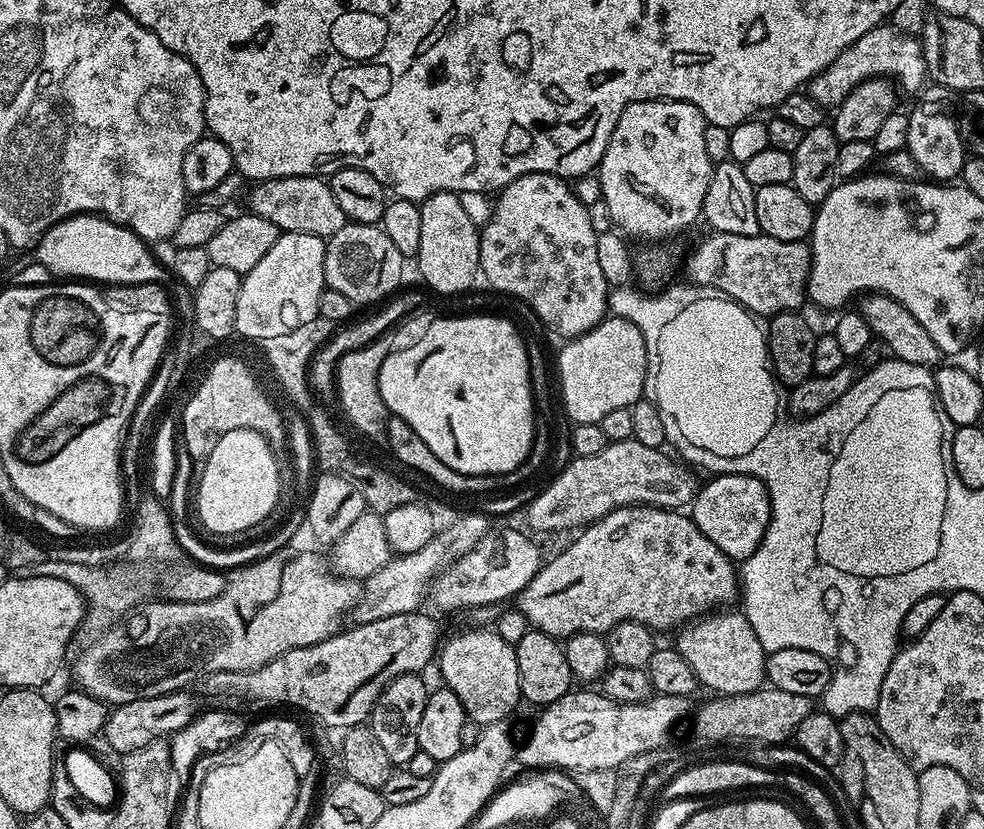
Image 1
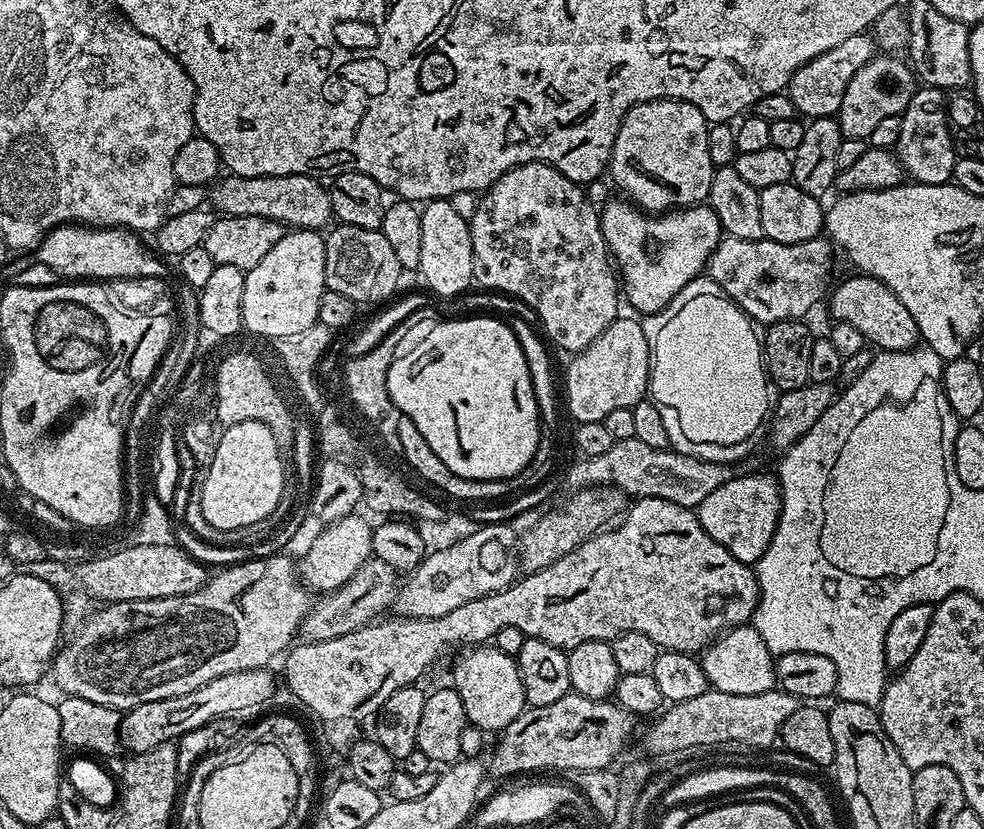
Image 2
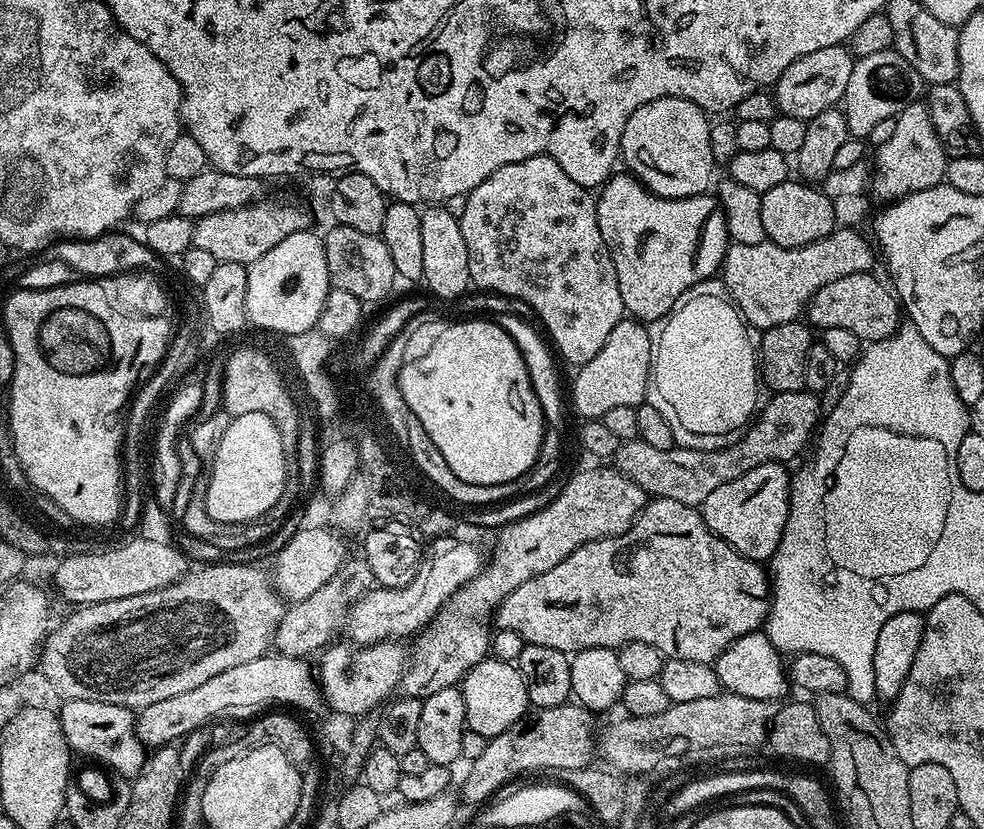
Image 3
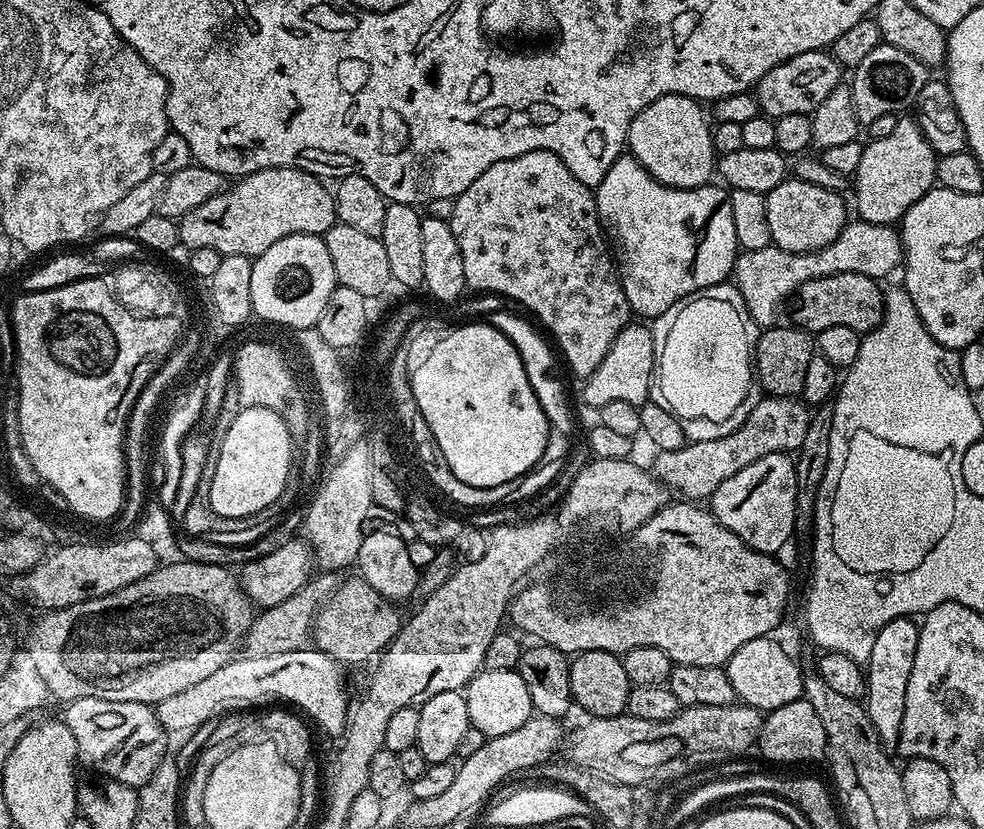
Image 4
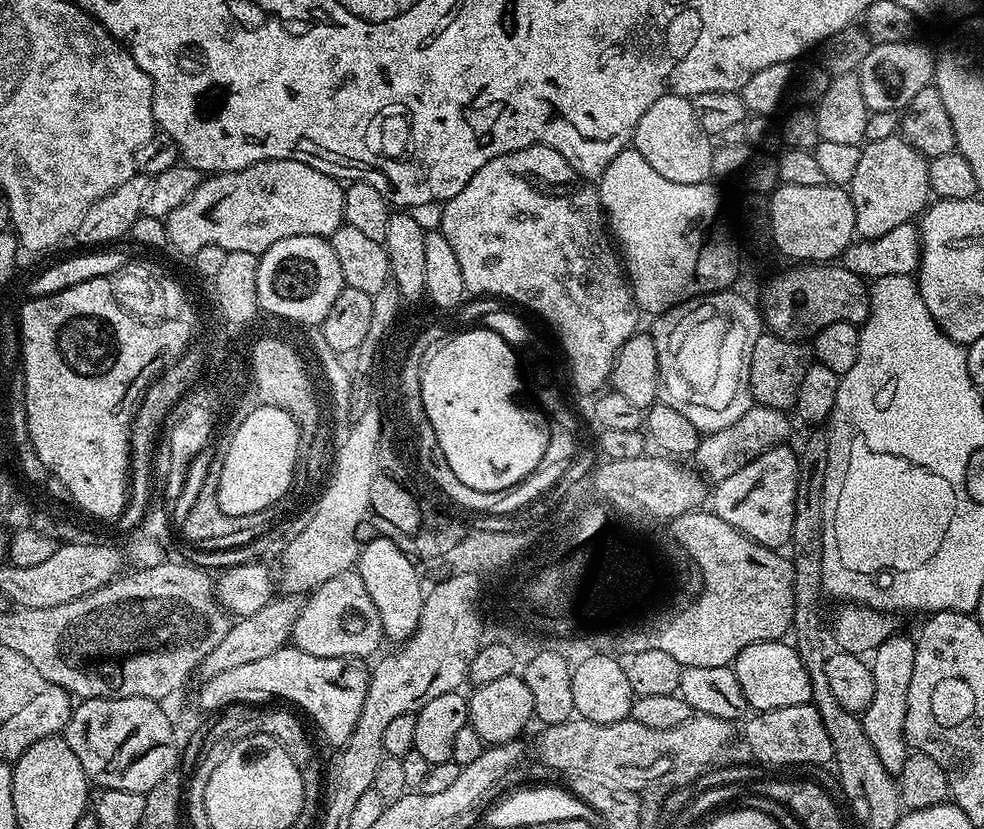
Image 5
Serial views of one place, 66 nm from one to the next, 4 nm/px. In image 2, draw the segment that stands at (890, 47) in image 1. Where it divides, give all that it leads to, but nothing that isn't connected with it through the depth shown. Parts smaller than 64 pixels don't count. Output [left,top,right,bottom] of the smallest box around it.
[786,34,877,117]

